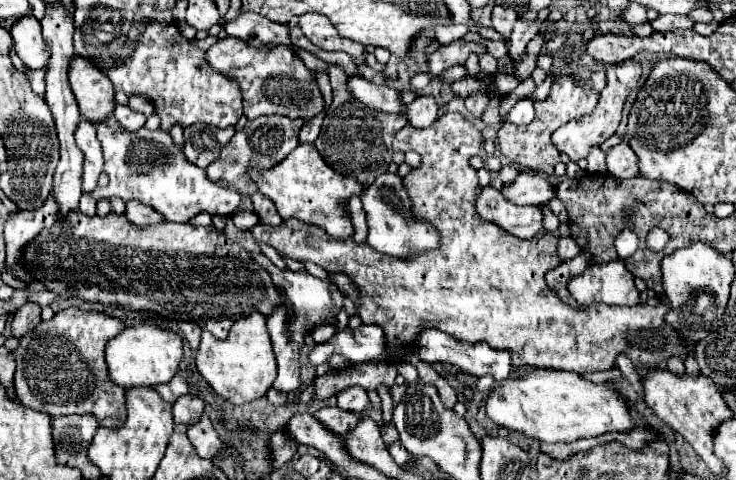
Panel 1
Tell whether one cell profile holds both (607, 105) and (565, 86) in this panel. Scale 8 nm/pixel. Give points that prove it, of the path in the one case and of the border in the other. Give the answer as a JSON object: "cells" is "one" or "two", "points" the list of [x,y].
{"cells":"two","points":[[561,152],[558,151],[558,148],[552,141],[554,131],[571,120],[579,119],[592,113],[598,104],[599,92]]}

